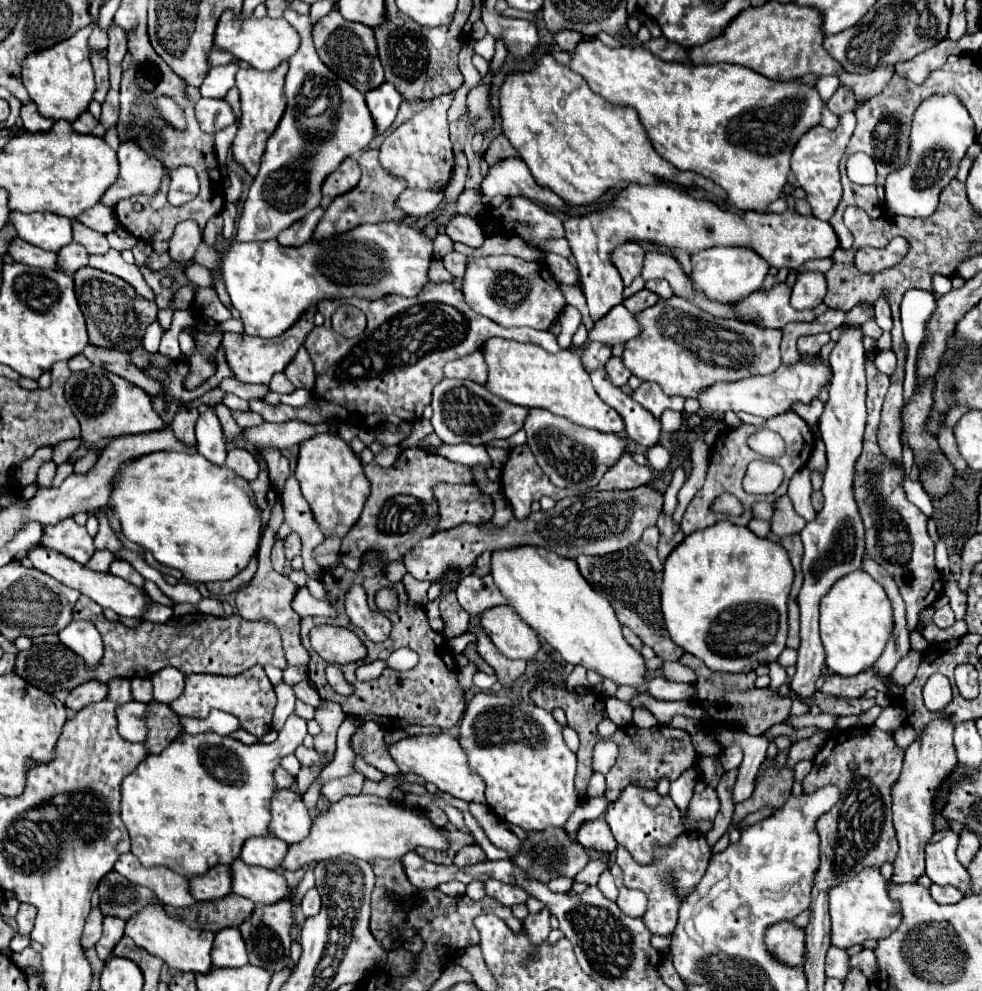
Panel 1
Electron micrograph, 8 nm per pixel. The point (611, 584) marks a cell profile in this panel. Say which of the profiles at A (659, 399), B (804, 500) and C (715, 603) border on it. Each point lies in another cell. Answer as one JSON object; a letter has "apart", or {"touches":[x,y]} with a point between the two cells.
{"A":"apart","B":"apart","C":{"touches":[663,615]}}

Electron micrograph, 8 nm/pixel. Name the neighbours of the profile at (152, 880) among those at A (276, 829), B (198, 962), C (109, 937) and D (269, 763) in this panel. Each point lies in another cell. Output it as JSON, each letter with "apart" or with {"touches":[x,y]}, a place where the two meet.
{"A":"apart","B":{"touches":[160,900]},"C":"apart","D":{"touches":[157,865]}}

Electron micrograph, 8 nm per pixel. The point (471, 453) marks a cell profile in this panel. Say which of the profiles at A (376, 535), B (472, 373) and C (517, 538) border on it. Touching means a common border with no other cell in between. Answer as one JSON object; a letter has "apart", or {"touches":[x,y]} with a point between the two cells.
{"A":{"touches":[453,460]},"B":"apart","C":"apart"}

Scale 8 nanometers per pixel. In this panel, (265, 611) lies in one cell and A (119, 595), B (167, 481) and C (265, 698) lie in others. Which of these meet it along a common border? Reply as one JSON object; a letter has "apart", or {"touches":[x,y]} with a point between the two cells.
{"A":"apart","B":{"touches":[259,541]},"C":"apart"}

